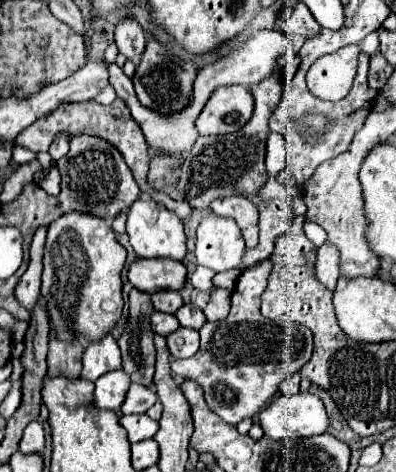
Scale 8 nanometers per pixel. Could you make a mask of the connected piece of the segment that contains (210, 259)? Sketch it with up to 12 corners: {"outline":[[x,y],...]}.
{"outline":[[209,214],[195,244],[197,264],[213,272],[241,266],[241,230]]}

